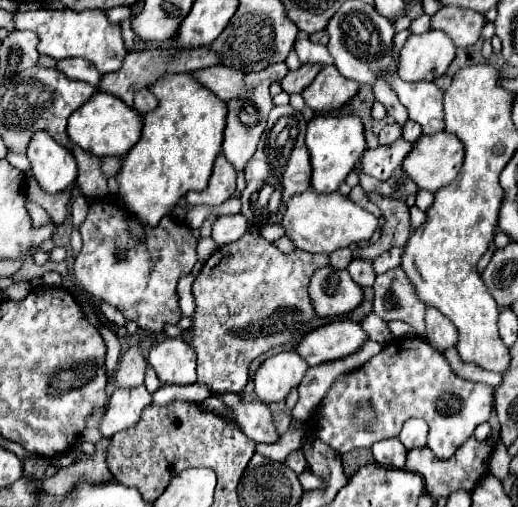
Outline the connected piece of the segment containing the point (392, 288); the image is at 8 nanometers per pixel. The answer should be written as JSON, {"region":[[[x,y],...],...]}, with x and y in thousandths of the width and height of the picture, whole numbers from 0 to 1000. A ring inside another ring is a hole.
{"region":[[[774,527],[728,542],[720,566],[720,617],[728,617],[739,633],[790,637],[809,665],[820,657],[820,602],[805,594],[805,578],[797,578],[797,562],[790,562]]]}

